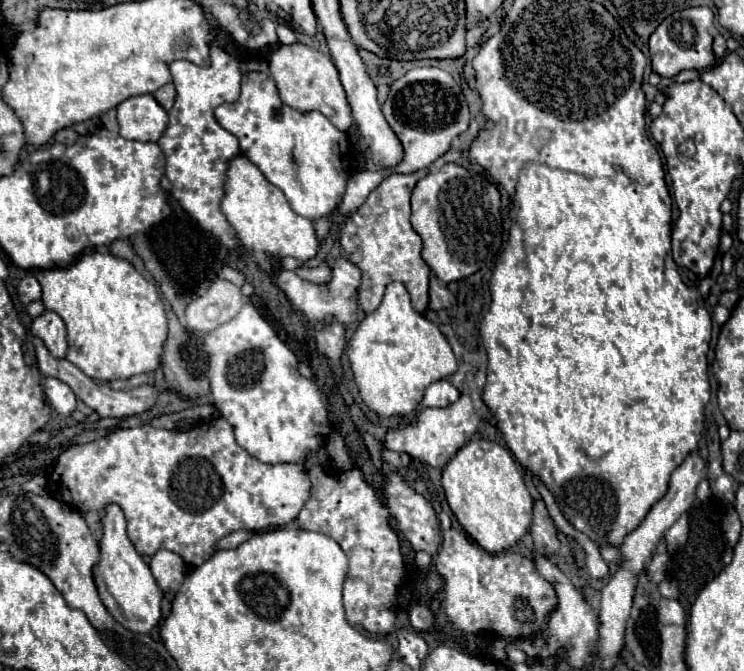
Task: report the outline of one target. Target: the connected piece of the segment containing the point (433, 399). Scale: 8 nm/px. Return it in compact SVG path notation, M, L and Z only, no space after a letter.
M442 379L442 381L432 383L424 391L420 405L422 407L446 407L446 405L454 403L458 397L460 397L460 391L452 383L448 383L446 379Z

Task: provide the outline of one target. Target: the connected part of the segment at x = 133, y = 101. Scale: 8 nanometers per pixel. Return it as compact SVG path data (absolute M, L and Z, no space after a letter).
M136 95L116 107L120 135L134 141L158 141L168 125L168 113L150 95Z

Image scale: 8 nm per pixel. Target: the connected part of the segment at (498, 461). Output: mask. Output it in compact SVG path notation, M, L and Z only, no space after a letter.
M474 439L466 443L444 467L442 487L458 523L490 553L500 553L518 543L532 523L534 499L524 485L512 453L494 441Z

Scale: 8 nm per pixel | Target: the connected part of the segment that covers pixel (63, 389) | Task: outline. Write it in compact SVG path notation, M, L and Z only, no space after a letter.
M46 377L44 381L44 393L50 401L50 405L54 407L54 411L58 413L60 419L66 419L72 415L72 411L76 409L76 395L72 393L72 389L62 383L60 379L54 377Z

